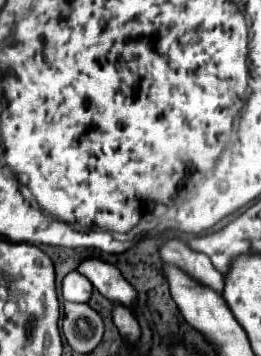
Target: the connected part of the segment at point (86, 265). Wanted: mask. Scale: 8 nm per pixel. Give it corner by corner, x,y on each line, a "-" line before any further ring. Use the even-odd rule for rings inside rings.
84,258
76,270
82,276
86,276
94,284
94,288
100,290
100,294
106,296
108,300
132,306
134,290
130,288
130,284
126,284
126,280
122,278
114,264
108,264
100,258

